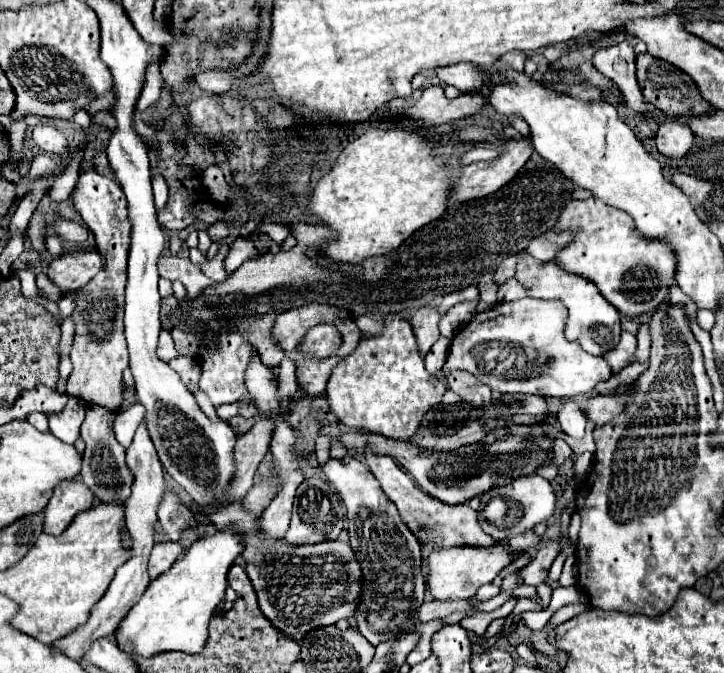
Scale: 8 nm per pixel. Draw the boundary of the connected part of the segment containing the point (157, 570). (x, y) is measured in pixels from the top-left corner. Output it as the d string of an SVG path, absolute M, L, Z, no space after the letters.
M160 542L160 544L156 544L152 548L150 562L148 562L150 578L156 578L158 574L166 572L182 554L184 554L184 548L178 542Z

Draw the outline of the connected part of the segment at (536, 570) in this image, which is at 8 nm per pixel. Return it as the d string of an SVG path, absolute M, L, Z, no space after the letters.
M560 536L554 540L554 542L548 542L548 544L544 544L540 550L538 550L538 556L526 566L526 568L522 568L522 572L520 572L520 586L524 586L524 584L528 584L528 586L538 586L538 584L542 584L544 580L546 580L546 576L548 576L548 570L550 570L550 566L552 566L552 562L554 562L554 558L558 556L558 540L560 540Z

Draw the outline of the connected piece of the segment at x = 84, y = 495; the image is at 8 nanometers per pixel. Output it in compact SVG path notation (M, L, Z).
M60 482L44 510L44 532L52 536L62 534L78 512L84 512L92 506L92 500L94 494L84 482Z

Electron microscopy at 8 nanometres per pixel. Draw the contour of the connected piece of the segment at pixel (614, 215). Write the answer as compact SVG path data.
M598 198L572 200L560 216L560 222L554 226L554 232L562 232L568 228L578 228L580 232L570 246L556 254L556 262L566 272L580 274L592 280L600 288L604 298L608 298L608 302L616 306L618 312L630 318L650 312L660 302L664 302L654 300L654 294L674 284L678 264L674 248L668 246L668 242L644 238L626 212L620 212L618 208L612 208Z

